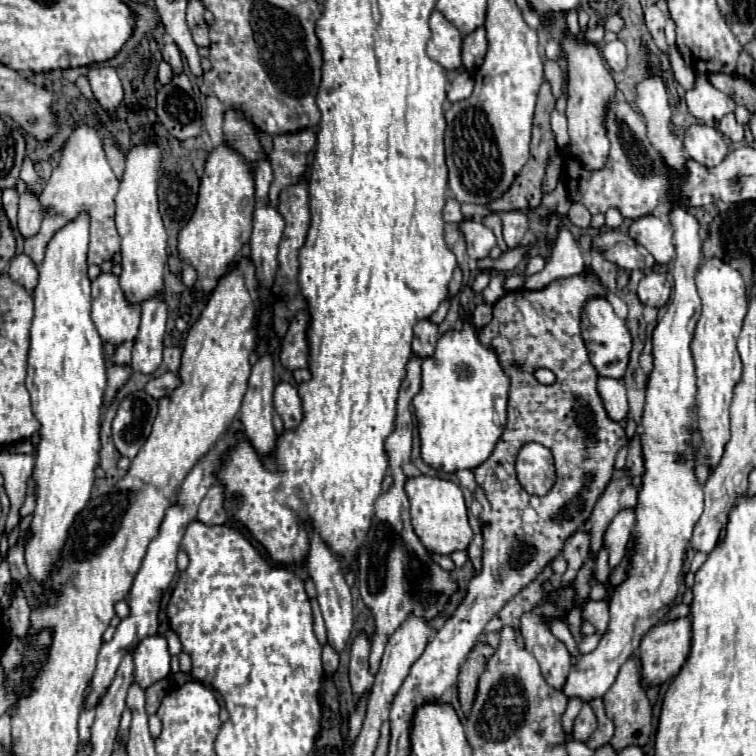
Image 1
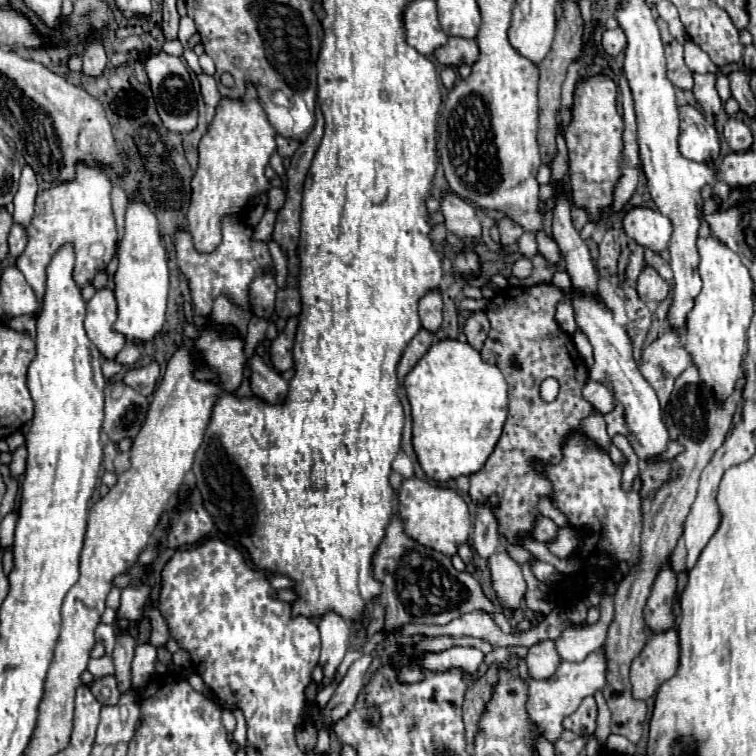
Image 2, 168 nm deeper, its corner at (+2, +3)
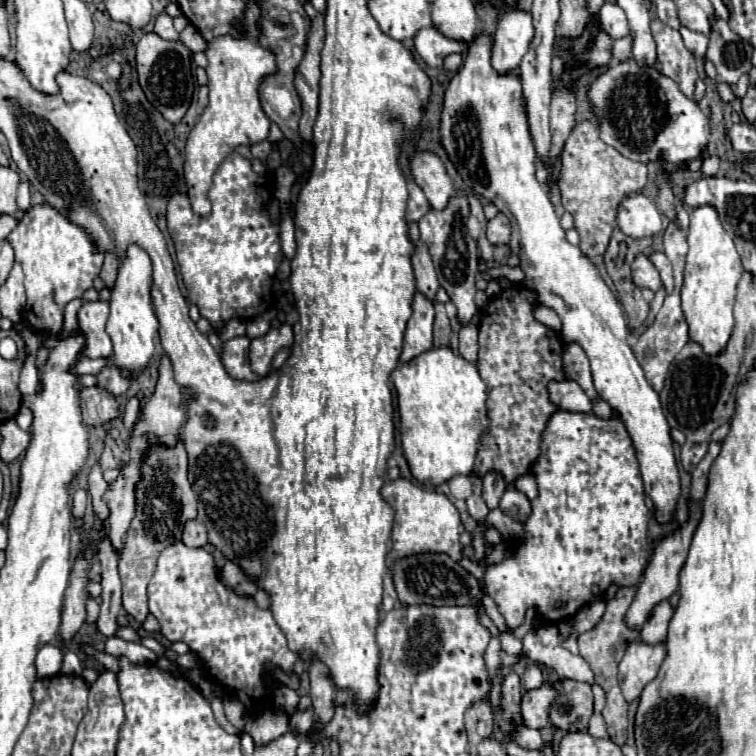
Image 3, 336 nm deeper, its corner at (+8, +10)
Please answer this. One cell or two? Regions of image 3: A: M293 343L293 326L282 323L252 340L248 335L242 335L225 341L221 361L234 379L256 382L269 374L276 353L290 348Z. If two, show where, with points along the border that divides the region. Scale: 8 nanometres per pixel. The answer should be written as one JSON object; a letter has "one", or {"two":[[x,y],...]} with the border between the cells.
{"A":{"two":[[251,340],[248,351],[249,365],[261,377]]}}

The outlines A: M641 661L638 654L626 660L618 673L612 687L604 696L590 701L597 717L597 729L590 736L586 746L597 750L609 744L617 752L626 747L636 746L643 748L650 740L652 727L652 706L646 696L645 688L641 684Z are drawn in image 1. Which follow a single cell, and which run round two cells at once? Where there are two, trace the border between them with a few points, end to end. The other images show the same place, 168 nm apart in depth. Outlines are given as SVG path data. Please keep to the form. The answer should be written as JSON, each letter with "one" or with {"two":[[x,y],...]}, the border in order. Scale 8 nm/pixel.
{"A":{"two":[[602,698],[605,713],[614,726],[614,732],[609,739],[609,743]]}}

